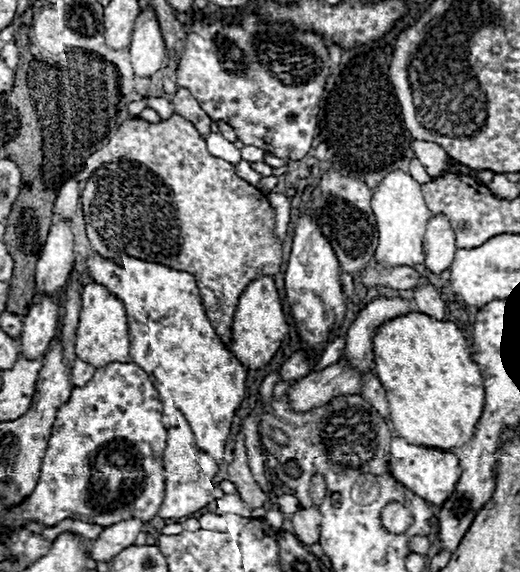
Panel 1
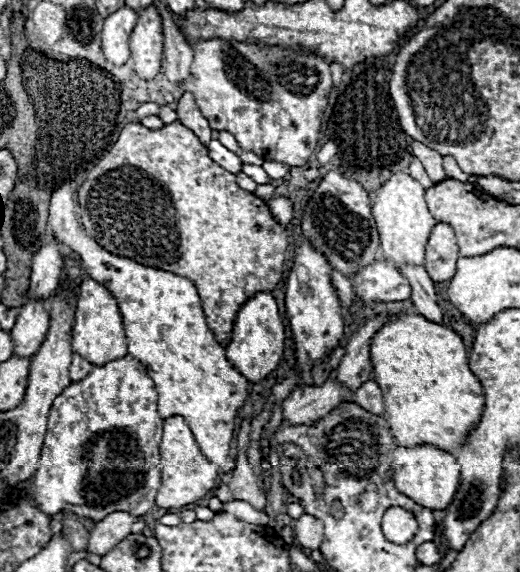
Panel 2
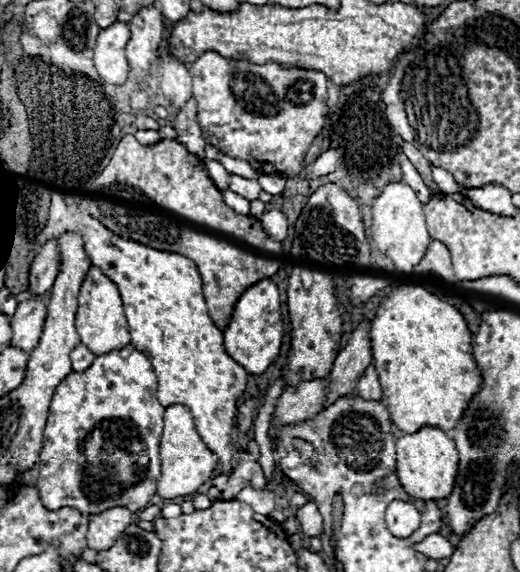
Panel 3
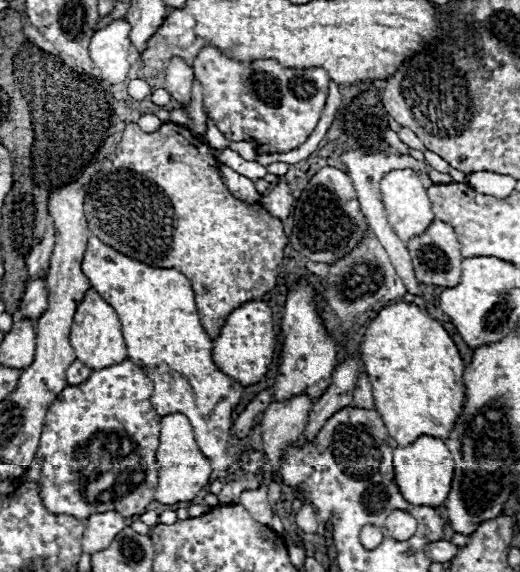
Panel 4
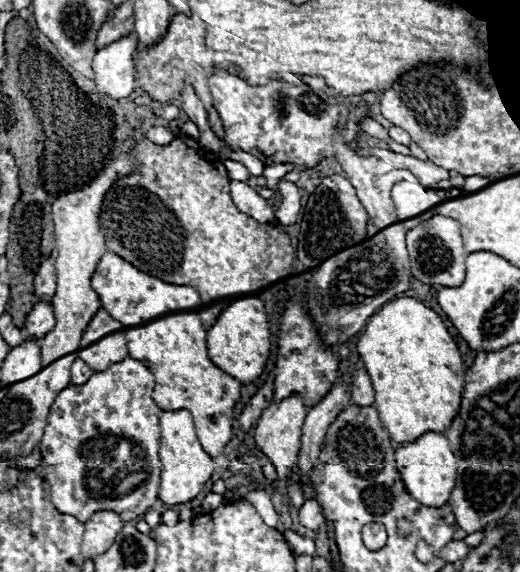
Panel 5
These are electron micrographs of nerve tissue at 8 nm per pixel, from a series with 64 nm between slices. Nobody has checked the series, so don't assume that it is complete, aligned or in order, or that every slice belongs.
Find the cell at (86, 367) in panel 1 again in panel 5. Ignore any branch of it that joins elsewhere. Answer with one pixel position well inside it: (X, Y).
(81, 372)

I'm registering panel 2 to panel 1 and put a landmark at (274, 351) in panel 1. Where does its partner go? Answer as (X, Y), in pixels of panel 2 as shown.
(277, 359)

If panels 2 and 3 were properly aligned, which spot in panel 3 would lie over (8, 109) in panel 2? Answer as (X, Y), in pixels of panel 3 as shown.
(5, 120)

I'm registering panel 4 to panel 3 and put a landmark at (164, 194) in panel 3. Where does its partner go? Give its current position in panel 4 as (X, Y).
(169, 175)

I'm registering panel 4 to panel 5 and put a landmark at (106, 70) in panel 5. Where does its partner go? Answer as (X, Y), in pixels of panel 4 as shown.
(97, 59)

